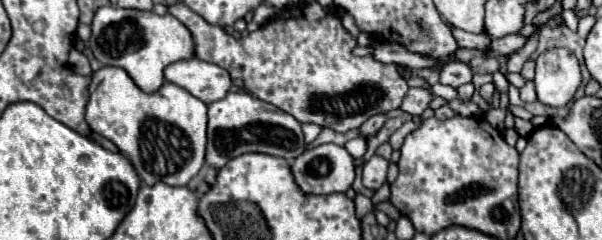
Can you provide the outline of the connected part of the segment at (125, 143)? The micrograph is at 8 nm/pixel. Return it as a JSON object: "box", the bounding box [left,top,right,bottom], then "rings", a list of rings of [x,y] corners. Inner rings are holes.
{"box":[88,66,208,186],"rings":[[[104,66],[92,72],[88,92],[88,126],[126,154],[146,186],[158,182],[186,186],[200,172],[206,152],[208,122],[208,106],[202,100],[172,82],[166,82],[154,94],[146,94],[134,84],[126,70],[114,66]]]}

